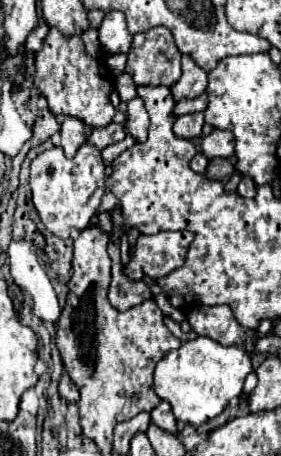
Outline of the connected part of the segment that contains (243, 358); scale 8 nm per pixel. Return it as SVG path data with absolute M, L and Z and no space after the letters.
M194 338L158 362L154 372L156 394L172 404L176 420L200 426L224 412L232 398L238 398L246 376L254 372L250 354L242 346L222 346L212 338Z

